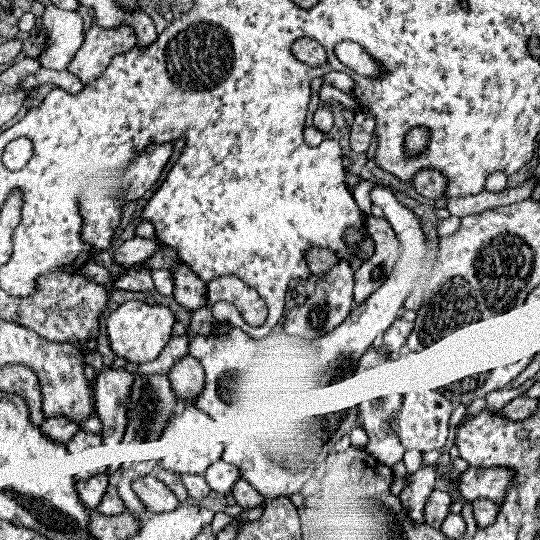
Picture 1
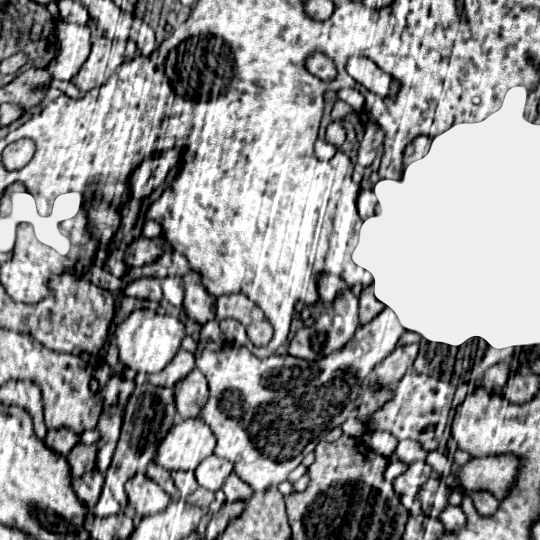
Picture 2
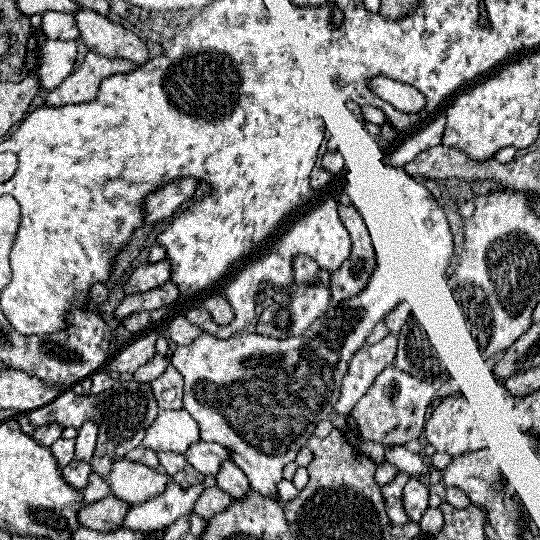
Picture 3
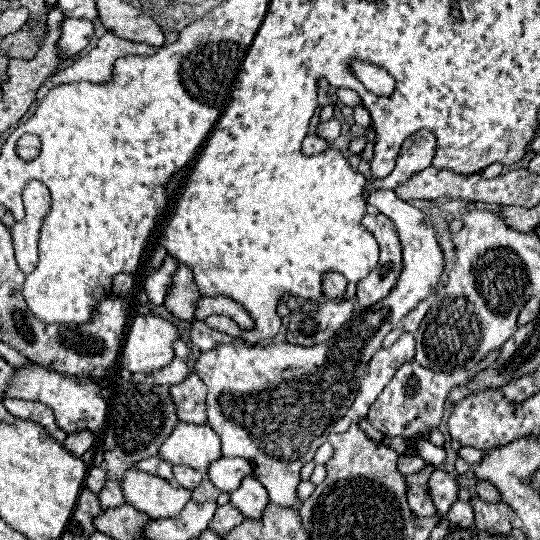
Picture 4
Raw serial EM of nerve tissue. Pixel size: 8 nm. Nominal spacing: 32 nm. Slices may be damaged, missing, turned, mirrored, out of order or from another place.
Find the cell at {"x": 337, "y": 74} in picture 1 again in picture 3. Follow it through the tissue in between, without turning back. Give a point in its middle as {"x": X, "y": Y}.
{"x": 371, "y": 114}

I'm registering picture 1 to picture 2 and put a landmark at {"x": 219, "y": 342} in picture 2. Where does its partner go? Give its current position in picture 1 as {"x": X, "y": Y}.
{"x": 213, "y": 325}

